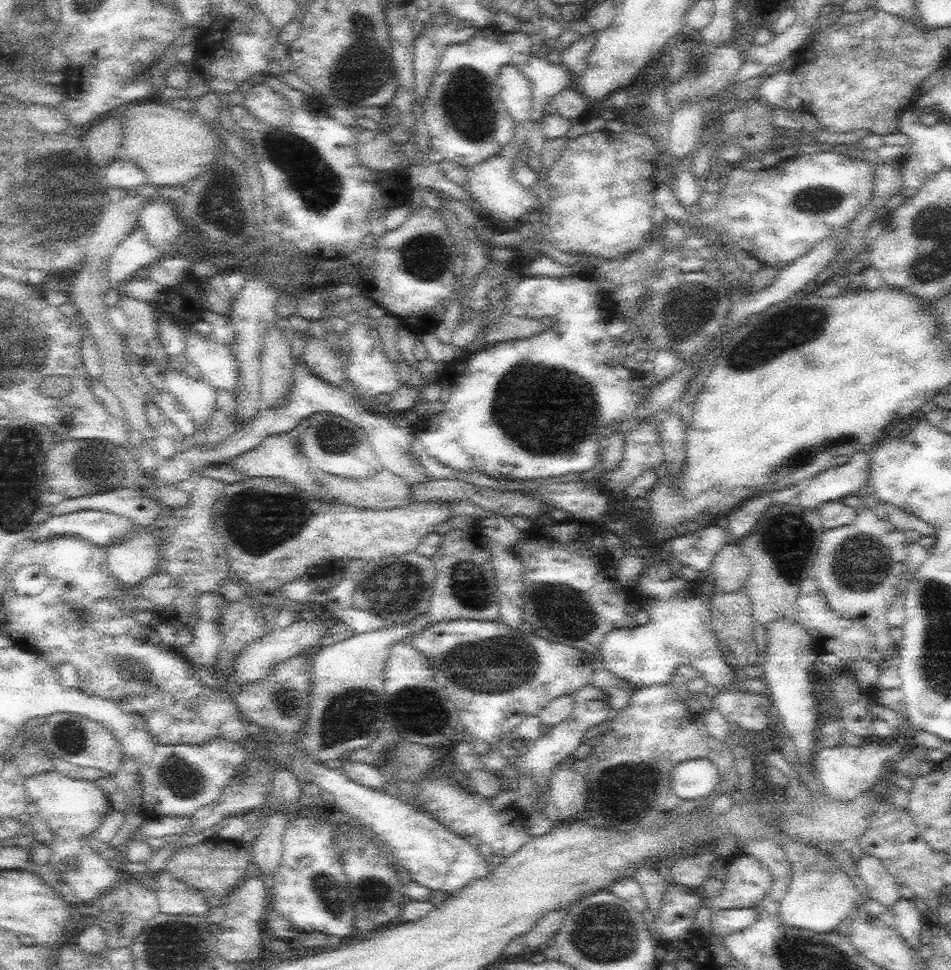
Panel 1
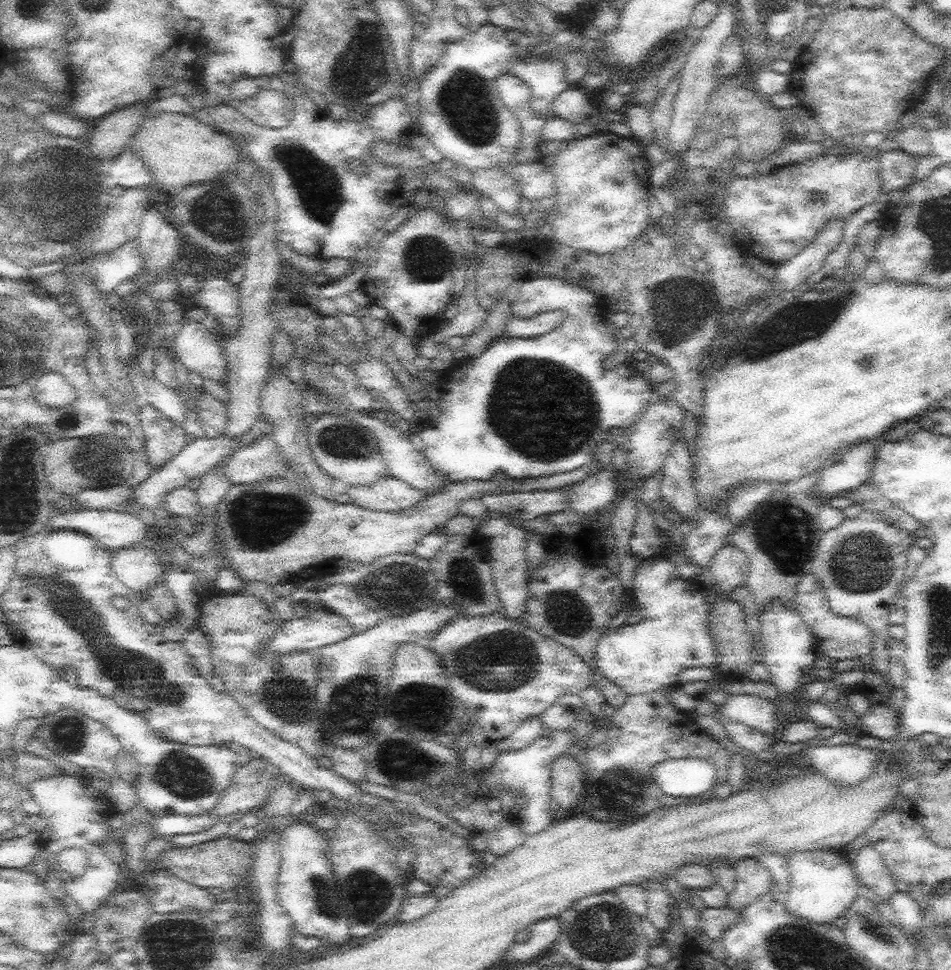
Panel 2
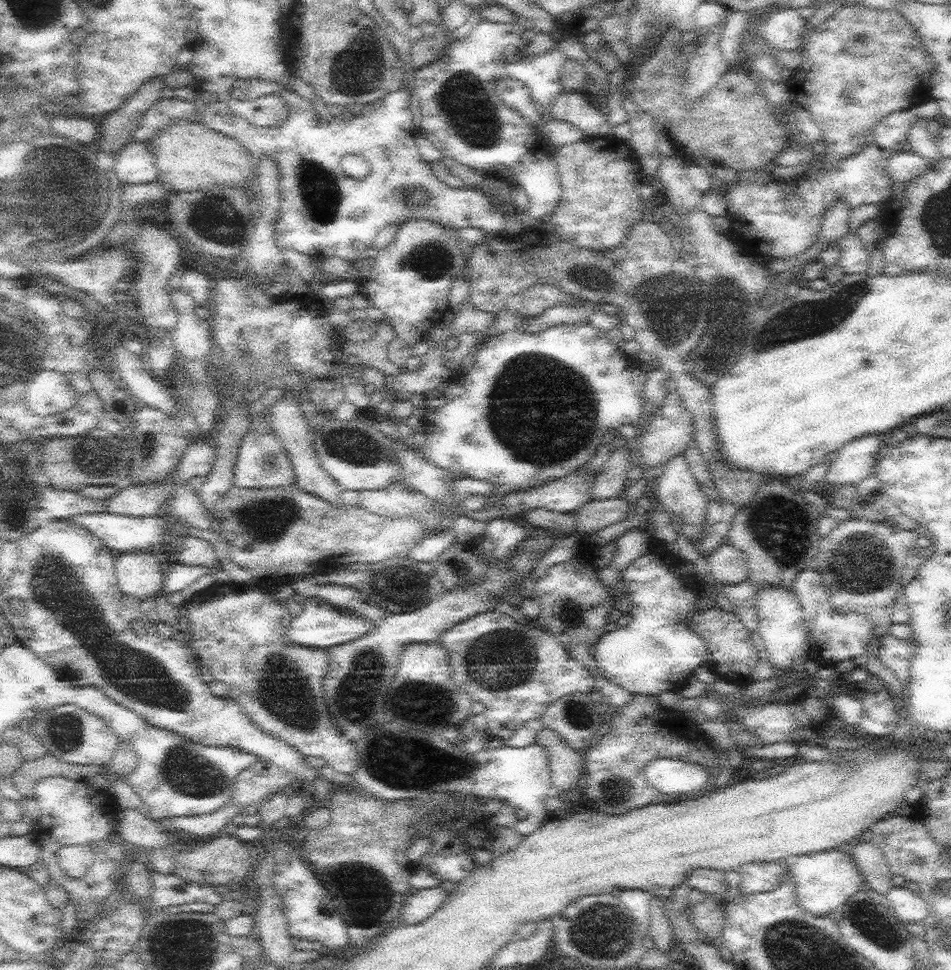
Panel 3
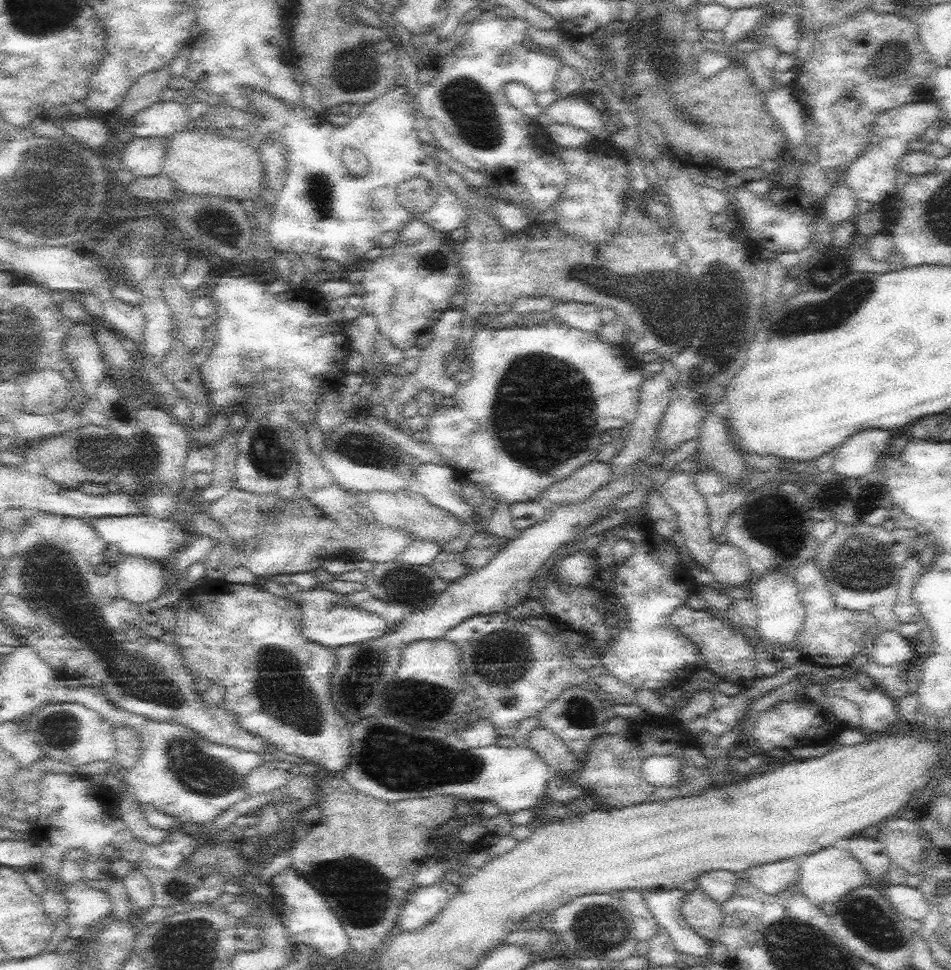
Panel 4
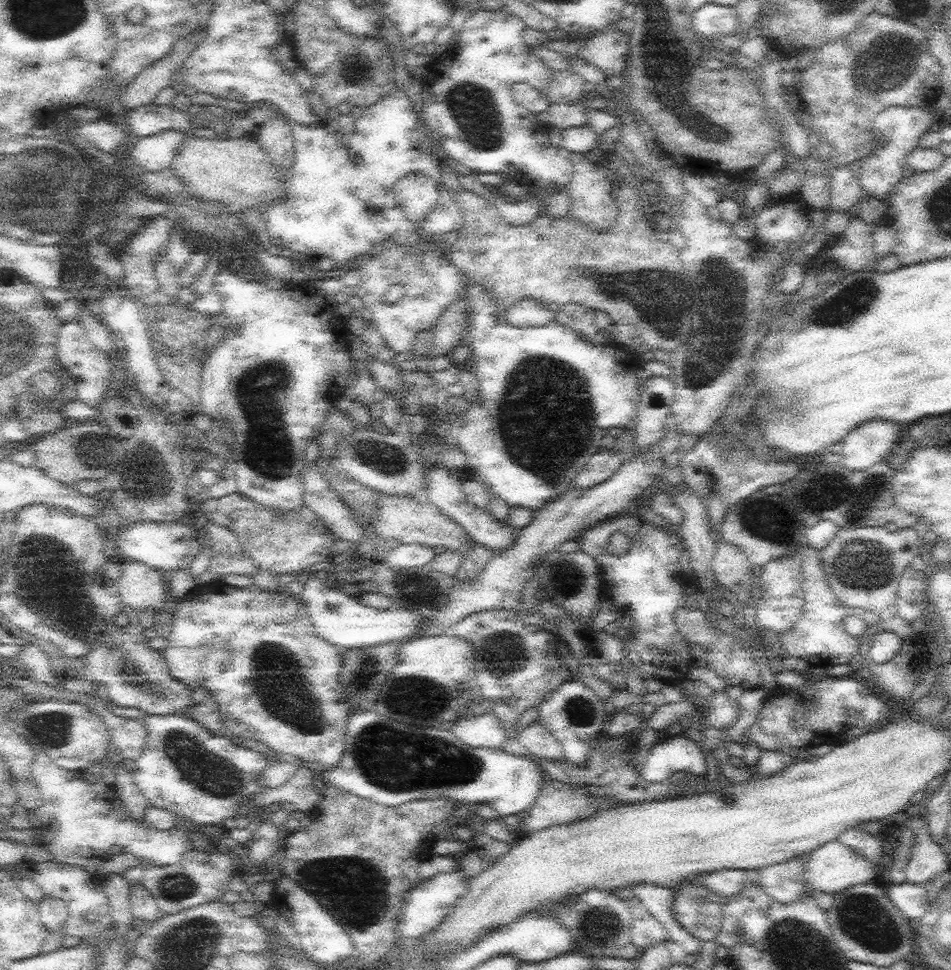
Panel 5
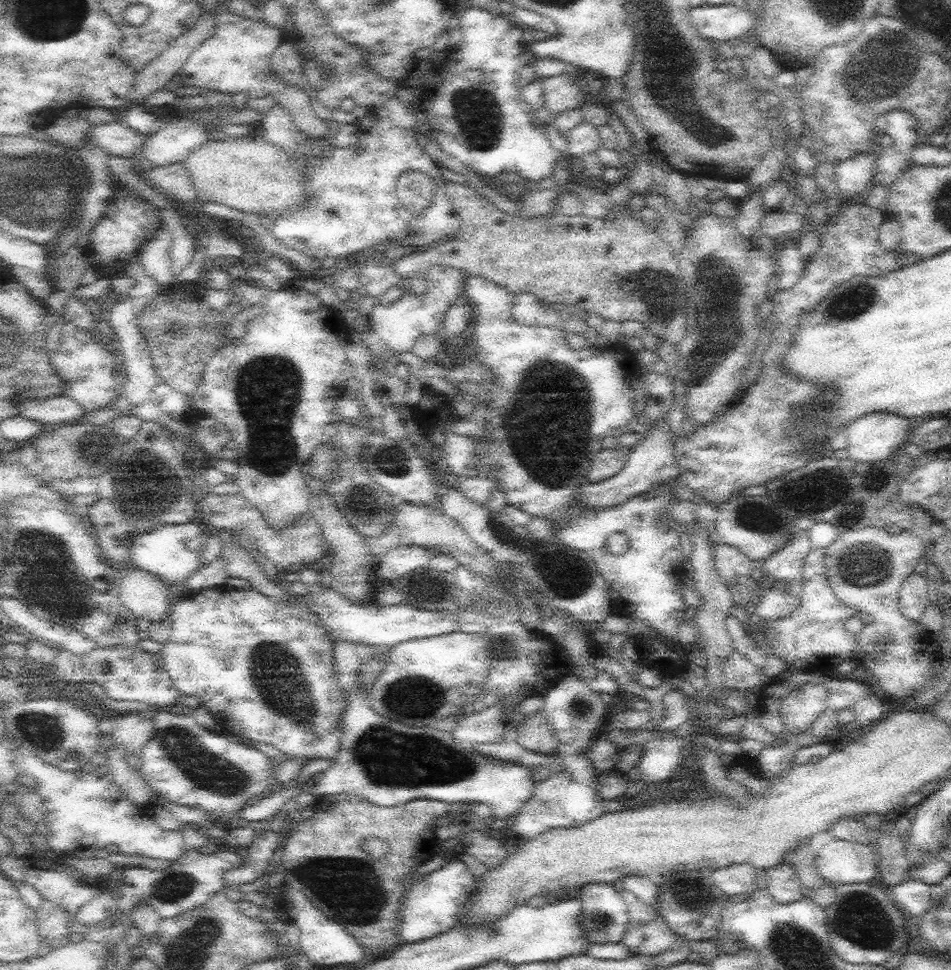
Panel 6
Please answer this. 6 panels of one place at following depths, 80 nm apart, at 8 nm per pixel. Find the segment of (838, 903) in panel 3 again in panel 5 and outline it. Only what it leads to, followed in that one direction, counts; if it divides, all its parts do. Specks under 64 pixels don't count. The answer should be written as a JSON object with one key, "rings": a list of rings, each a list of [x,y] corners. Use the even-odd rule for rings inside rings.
{"rings":[[[828,842],[822,845],[818,852],[811,854],[810,860],[805,865],[805,874],[806,881],[814,892],[836,896],[842,890],[852,888],[851,886],[870,882],[876,876],[877,869],[878,865],[870,862],[865,854],[854,850],[851,846],[846,846],[842,842]]]}

